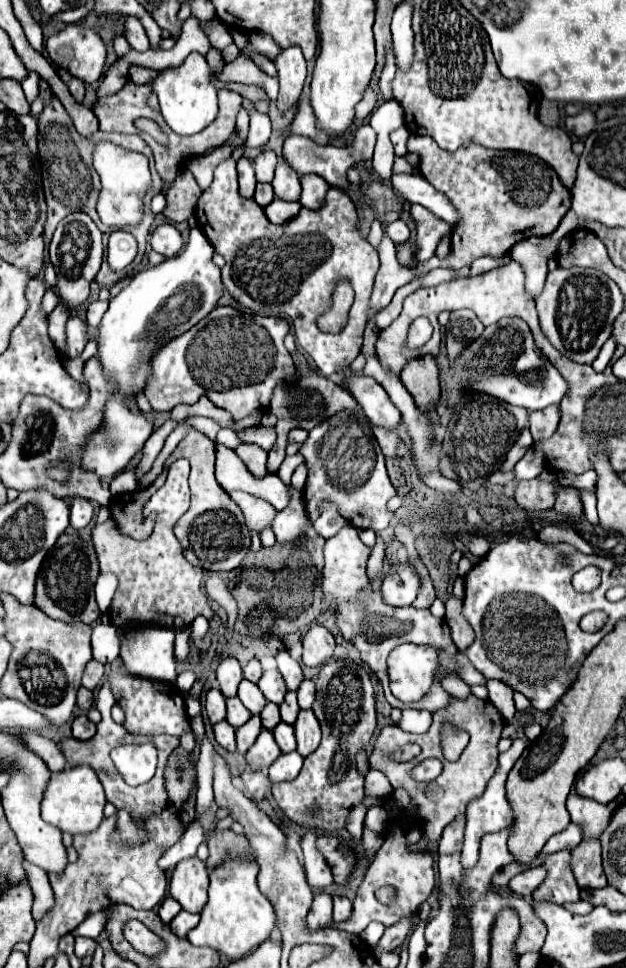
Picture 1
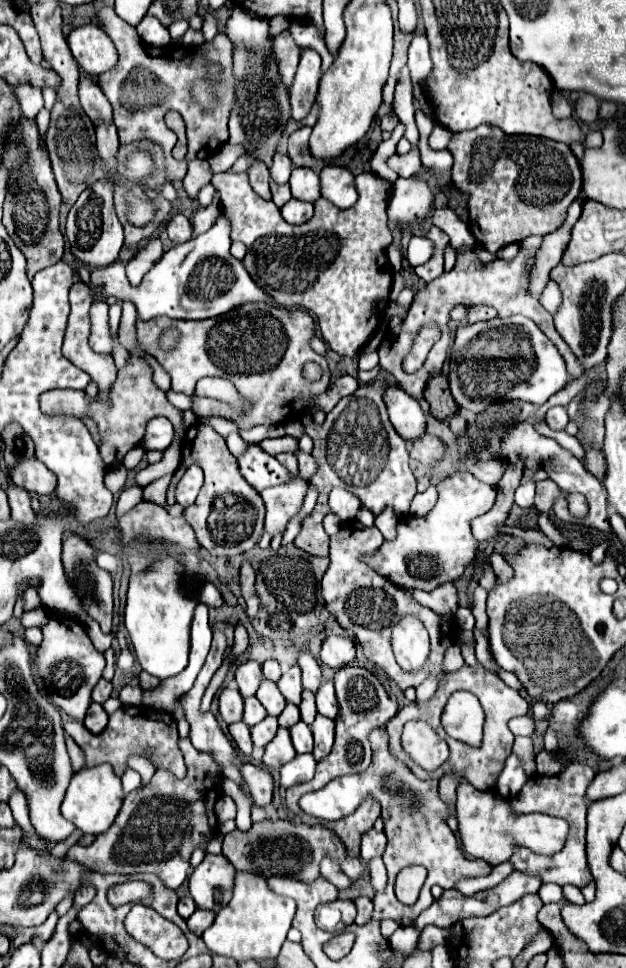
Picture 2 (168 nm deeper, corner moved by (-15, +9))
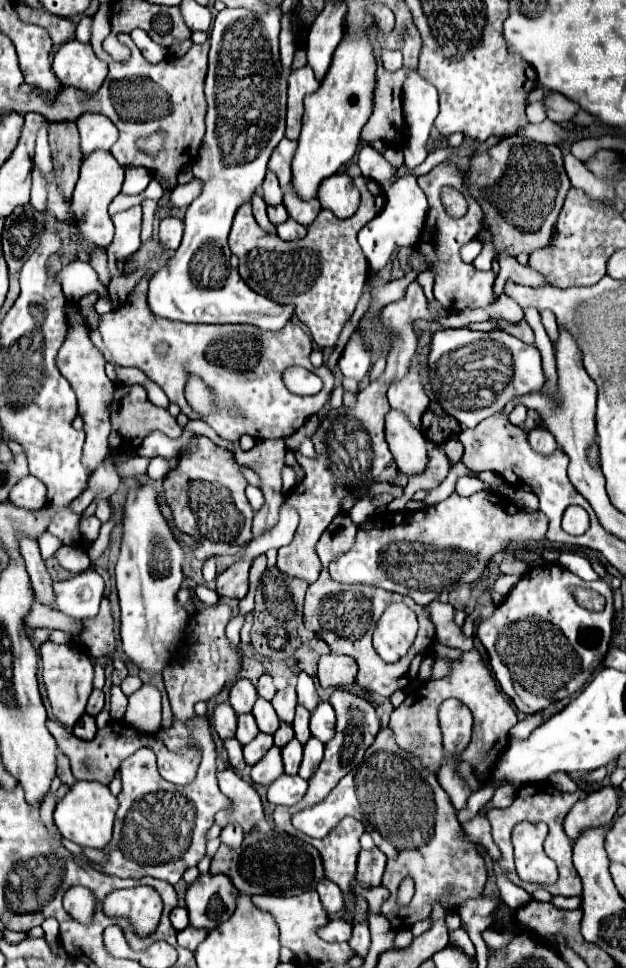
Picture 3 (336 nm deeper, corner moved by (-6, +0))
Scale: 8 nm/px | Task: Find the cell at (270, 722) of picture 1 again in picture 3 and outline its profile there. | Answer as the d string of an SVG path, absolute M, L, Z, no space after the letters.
M281 723L273 737L275 737L275 745L277 745L277 747L283 747L283 745L287 745L287 743L295 737L295 735L293 735L293 727L291 727L289 723Z

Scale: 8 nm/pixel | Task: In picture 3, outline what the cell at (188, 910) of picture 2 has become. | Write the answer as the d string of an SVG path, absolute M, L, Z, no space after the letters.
M175 907L175 909L171 911L171 923L173 923L173 927L175 927L177 931L185 929L185 927L189 925L189 917L187 917L187 909L185 909L185 907Z

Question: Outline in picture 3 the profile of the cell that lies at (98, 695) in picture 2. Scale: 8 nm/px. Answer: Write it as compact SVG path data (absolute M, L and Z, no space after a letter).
M93 689L91 697L89 697L89 703L87 703L87 713L95 717L95 715L97 715L101 709L103 709L103 691Z

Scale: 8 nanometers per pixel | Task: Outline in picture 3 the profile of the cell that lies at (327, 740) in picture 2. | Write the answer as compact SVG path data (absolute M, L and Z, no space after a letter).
M311 737L305 743L305 753L303 753L303 761L301 761L299 775L303 779L309 779L315 773L315 769L319 767L321 759L323 759L323 743L317 737Z

